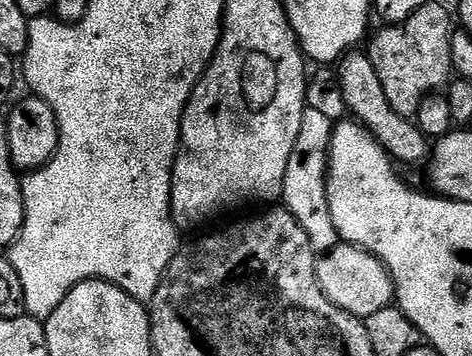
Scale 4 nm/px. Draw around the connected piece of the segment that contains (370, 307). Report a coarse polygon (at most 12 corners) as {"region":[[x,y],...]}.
{"region":[[339,242],[315,262],[350,316],[392,307],[395,284],[372,252]]}

